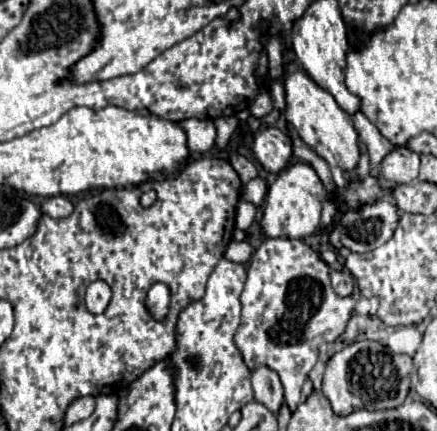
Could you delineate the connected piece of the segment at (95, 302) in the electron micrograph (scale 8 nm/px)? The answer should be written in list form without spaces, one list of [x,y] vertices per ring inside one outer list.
[[[93,281],[89,287],[87,287],[87,297],[85,297],[85,301],[87,301],[87,309],[91,311],[91,313],[103,313],[105,309],[107,309],[107,305],[109,305],[109,299],[111,299],[111,289],[109,289],[109,285],[107,283],[103,283],[103,281]]]

